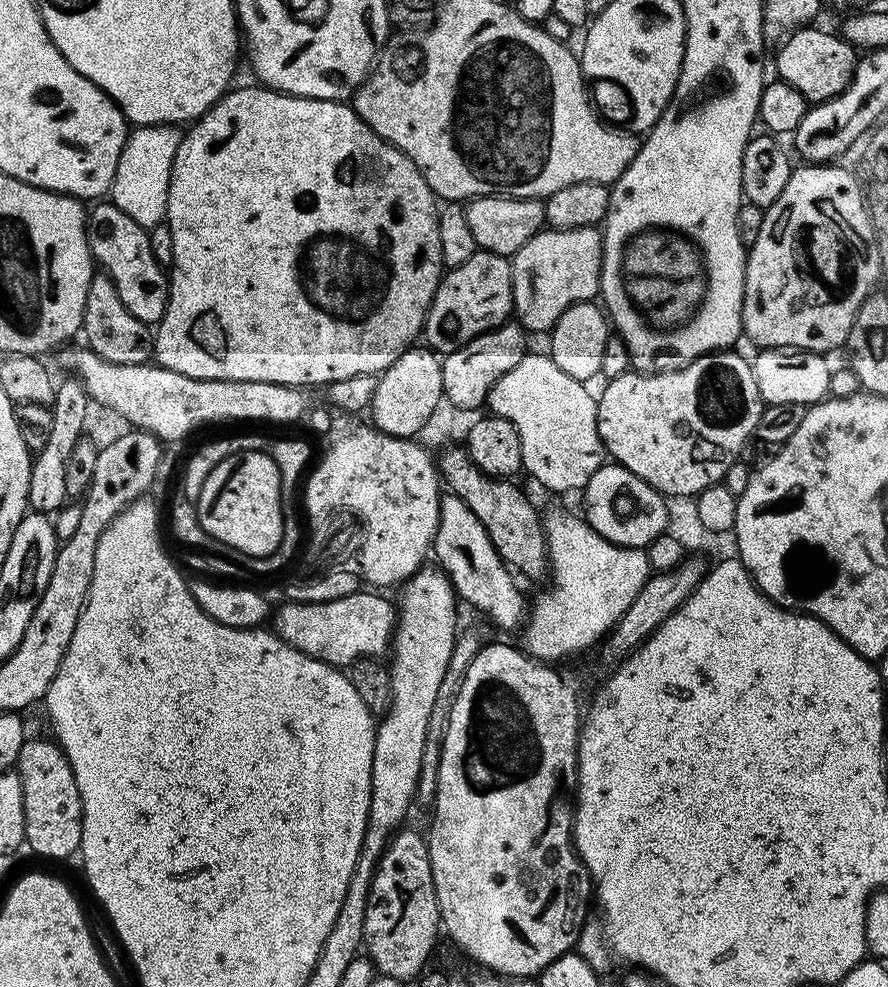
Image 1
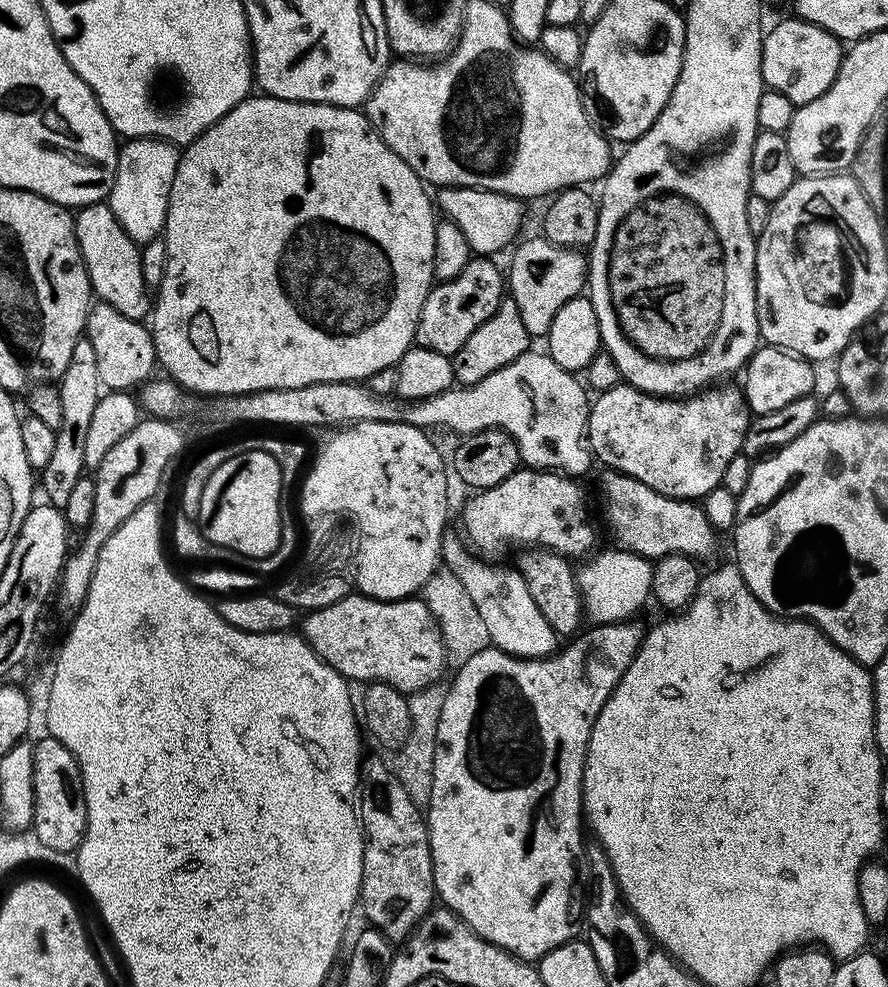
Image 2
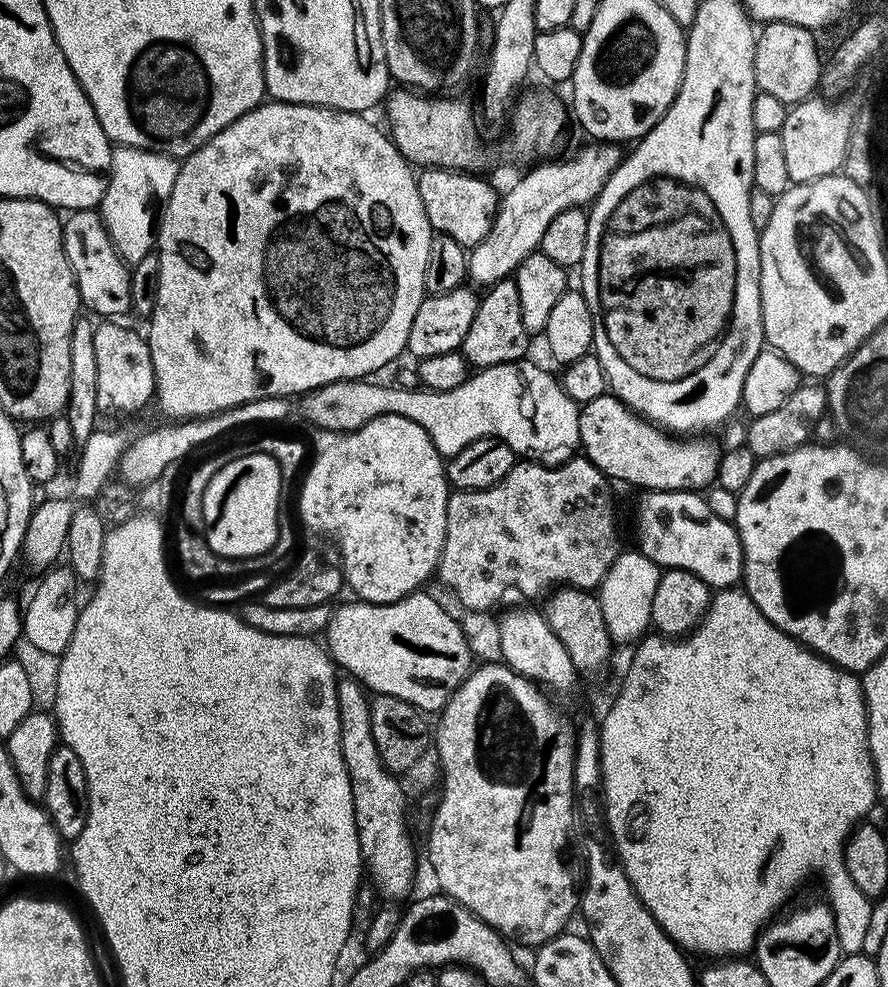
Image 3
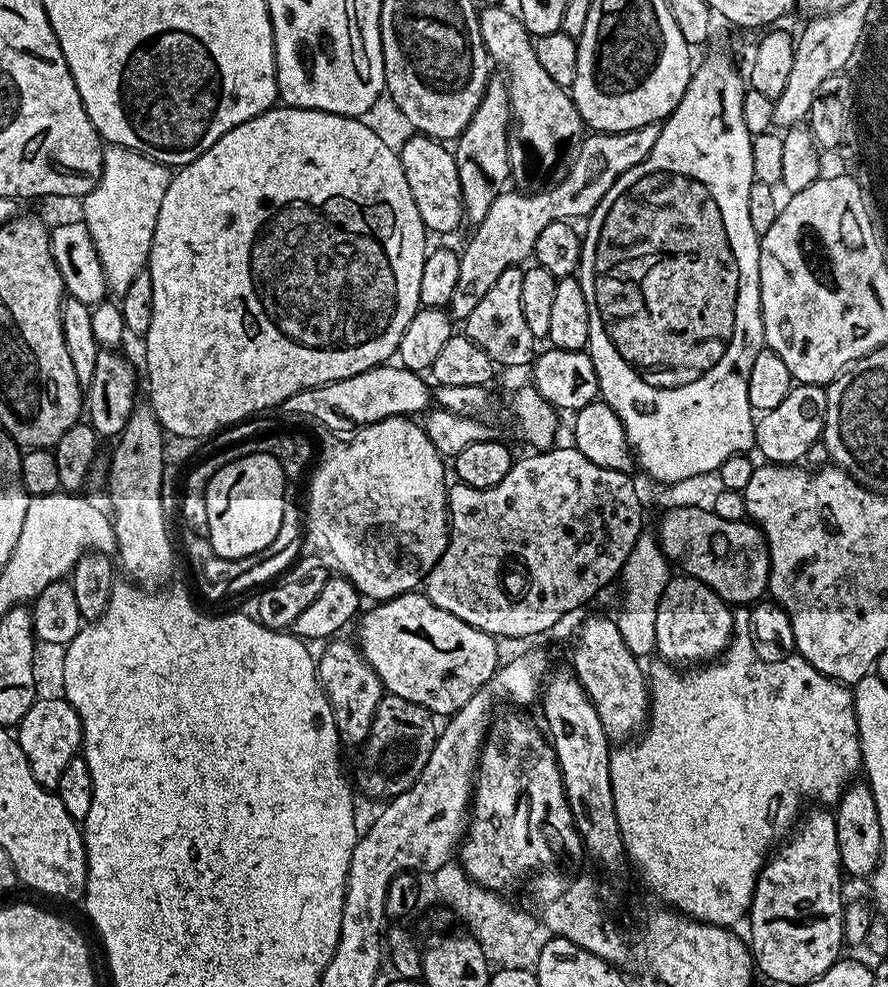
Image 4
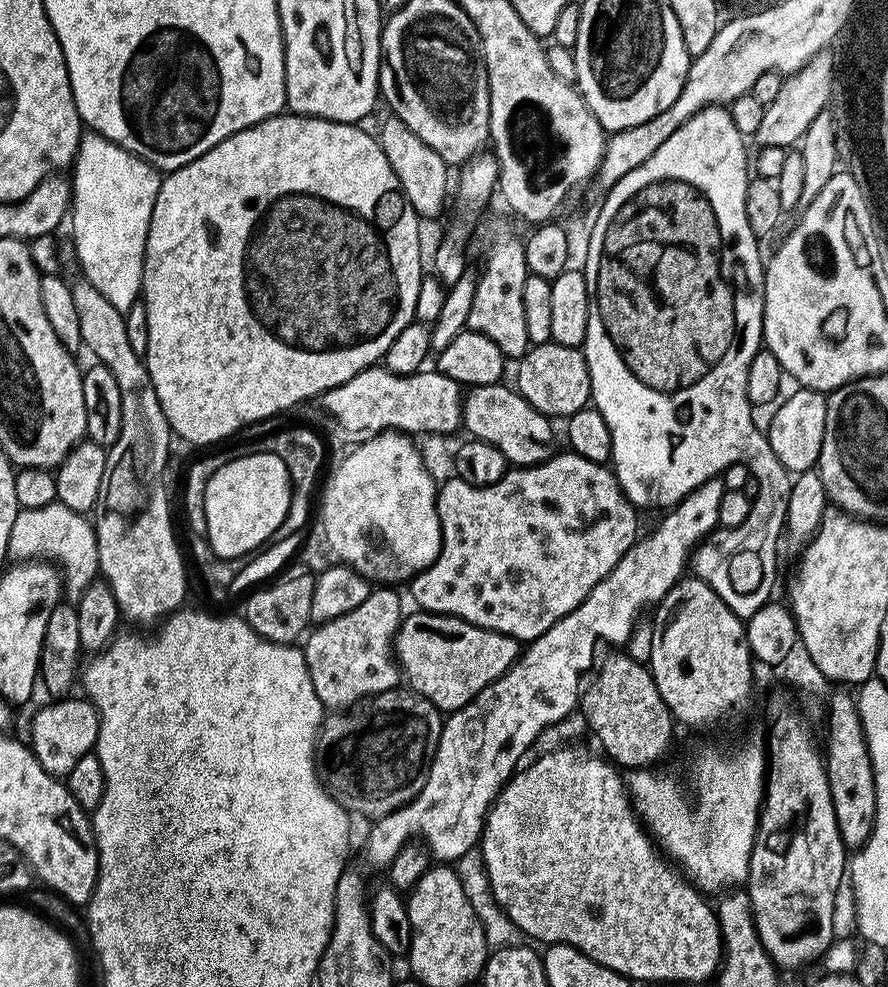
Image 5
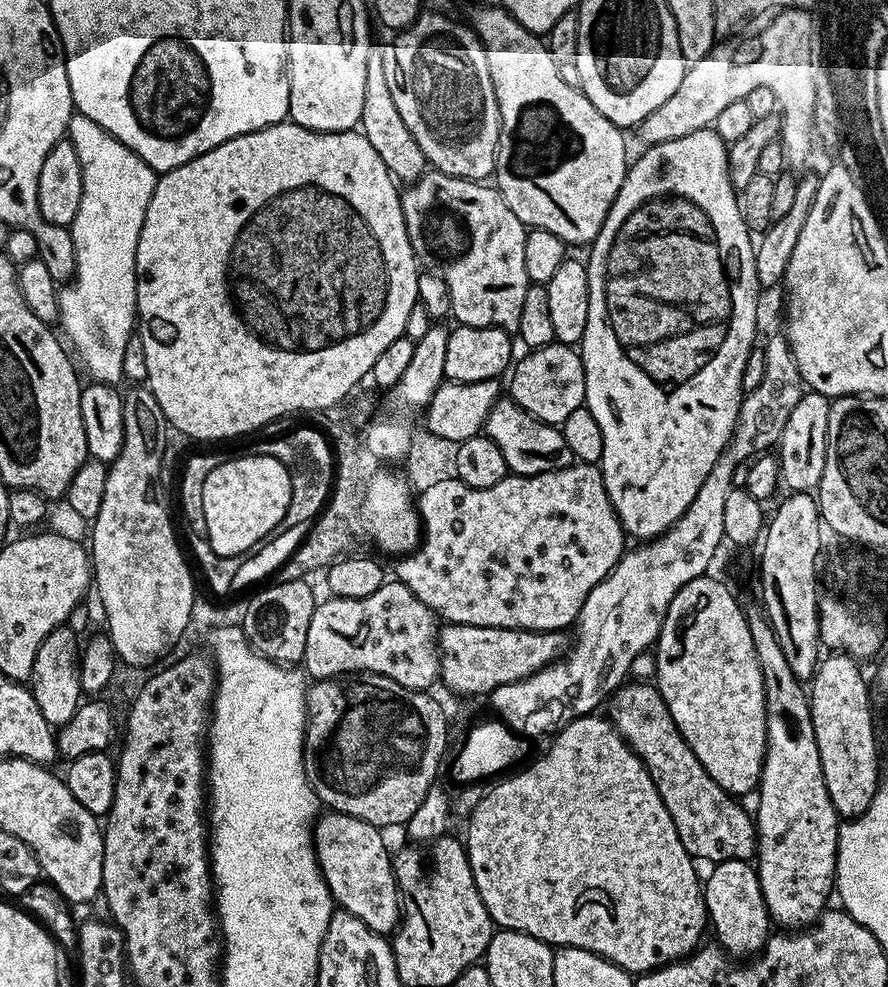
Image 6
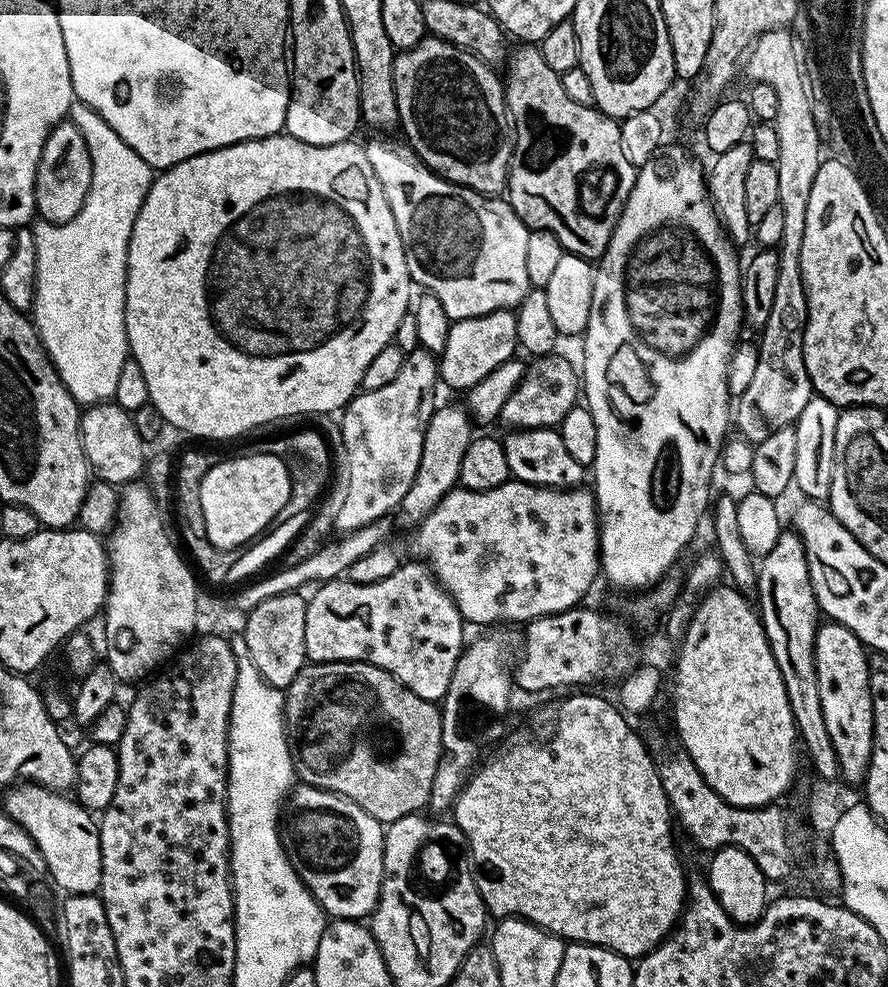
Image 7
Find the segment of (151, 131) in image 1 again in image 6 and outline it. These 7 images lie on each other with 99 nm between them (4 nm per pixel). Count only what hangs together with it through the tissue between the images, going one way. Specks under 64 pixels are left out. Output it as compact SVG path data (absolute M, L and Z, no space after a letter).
M73 114L68 123L67 140L78 154L82 166L82 202L78 202L78 214L70 225L76 275L67 286L59 289L59 327L64 327L63 335L72 339L71 347L80 351L79 363L98 384L119 385L124 380L122 354L129 338L134 334L136 318L136 251L138 234L142 234L142 222L146 222L146 206L154 194L158 179L156 169L149 166L134 150L130 150L118 138L114 138L98 122Z

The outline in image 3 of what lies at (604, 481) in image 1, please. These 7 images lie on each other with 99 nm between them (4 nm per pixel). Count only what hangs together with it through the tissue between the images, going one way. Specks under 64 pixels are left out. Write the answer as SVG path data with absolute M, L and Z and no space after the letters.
M645 491L638 504L638 548L661 569L686 569L711 589L737 585L743 577L744 551L735 525L710 509L697 491Z

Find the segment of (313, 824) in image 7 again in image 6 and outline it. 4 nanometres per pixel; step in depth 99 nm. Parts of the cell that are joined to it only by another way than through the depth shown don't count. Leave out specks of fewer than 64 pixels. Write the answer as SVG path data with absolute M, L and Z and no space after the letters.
M328 810L318 820L320 870L333 901L343 911L354 914L354 918L362 918L362 922L366 922L370 930L388 938L400 926L402 901L400 888L396 885L394 860L390 852L388 856L384 836L381 829L350 814Z

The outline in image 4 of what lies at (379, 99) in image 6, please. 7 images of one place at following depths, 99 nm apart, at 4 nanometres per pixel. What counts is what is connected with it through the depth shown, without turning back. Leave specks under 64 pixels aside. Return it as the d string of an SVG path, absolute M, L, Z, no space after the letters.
M412 134L412 137L398 148L406 182L410 182L410 194L414 194L414 206L418 206L418 214L425 229L432 234L452 232L466 220L456 158L449 149L447 152L444 148L447 147L441 141L423 134Z

